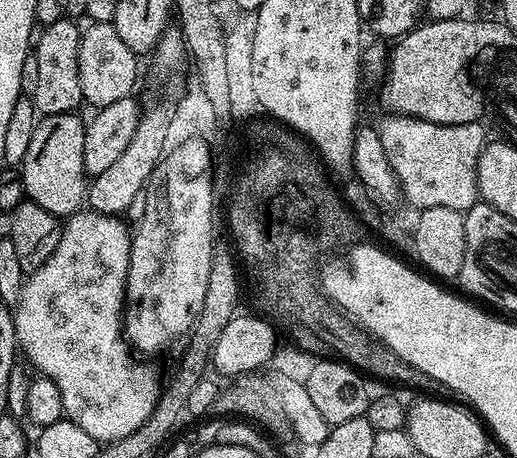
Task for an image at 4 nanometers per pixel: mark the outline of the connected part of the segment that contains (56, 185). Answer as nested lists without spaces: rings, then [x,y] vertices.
[[[76,112],[43,117],[37,123],[22,163],[25,197],[61,218],[81,211],[86,200],[86,173],[82,162],[85,127]]]

